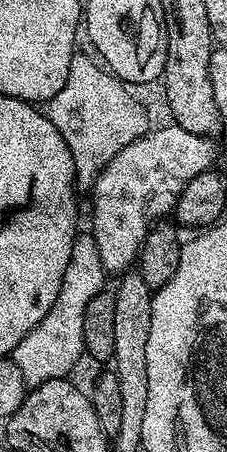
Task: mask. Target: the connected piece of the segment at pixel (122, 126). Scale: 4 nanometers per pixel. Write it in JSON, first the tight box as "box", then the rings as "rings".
{"box":[47,54,151,189],"rings":[[[74,54],[71,69],[67,69],[67,81],[63,81],[63,89],[59,89],[59,93],[55,93],[55,97],[47,104],[47,114],[51,125],[59,129],[63,141],[67,141],[67,149],[71,149],[76,182],[80,186],[82,183],[85,189],[92,188],[93,182],[97,180],[97,175],[109,164],[111,157],[127,149],[131,141],[144,135],[151,127],[151,122],[149,123],[148,117],[145,116],[140,101],[129,92],[132,90],[122,83],[112,71],[102,66],[92,54],[89,55]]]}

